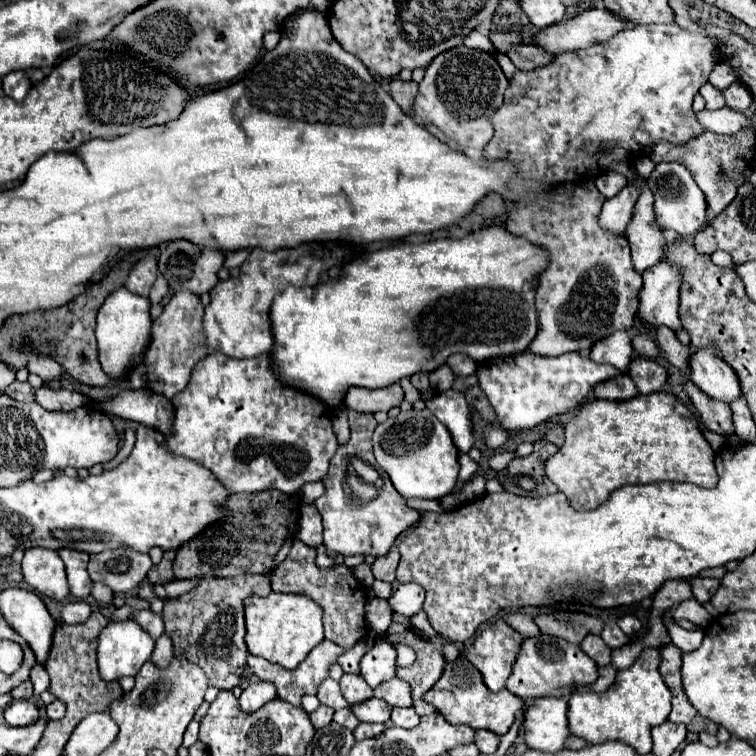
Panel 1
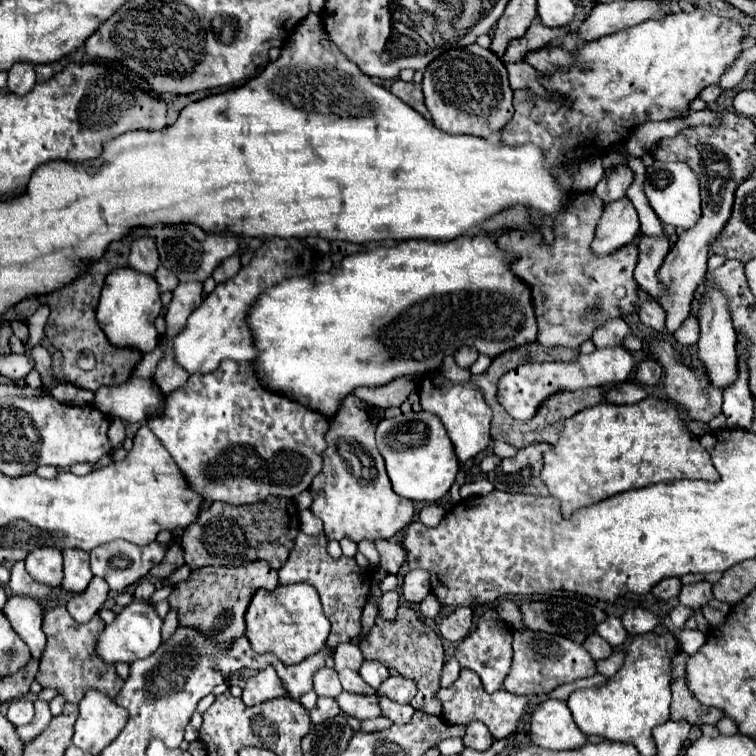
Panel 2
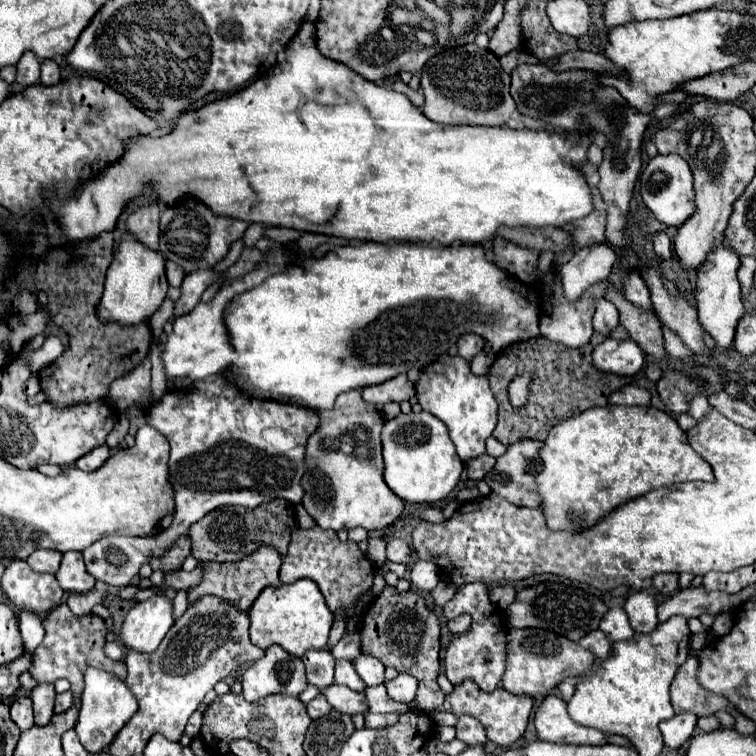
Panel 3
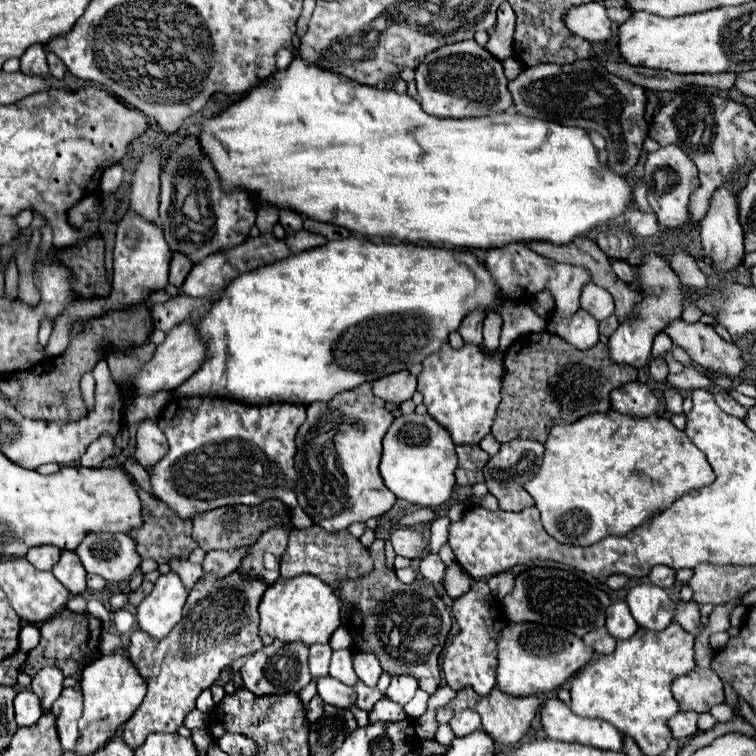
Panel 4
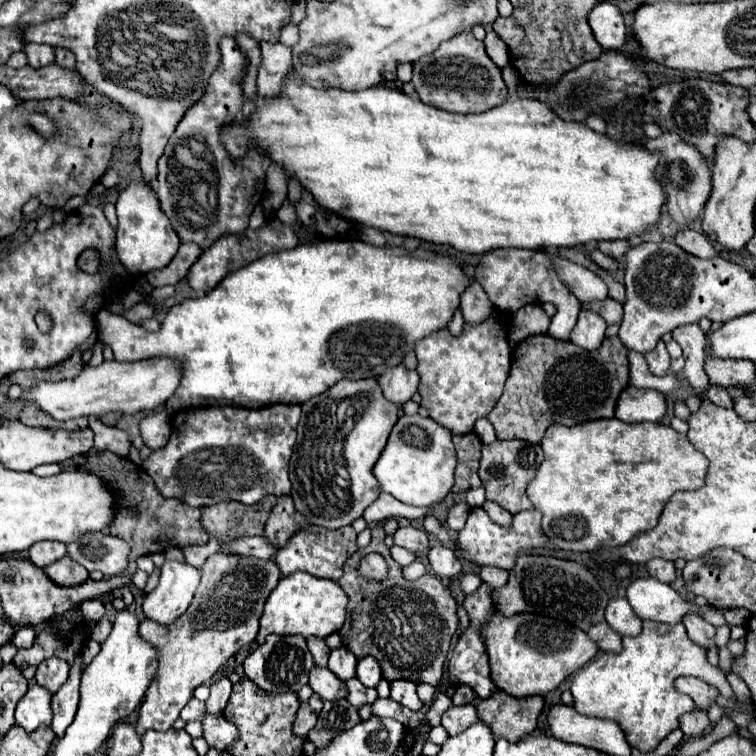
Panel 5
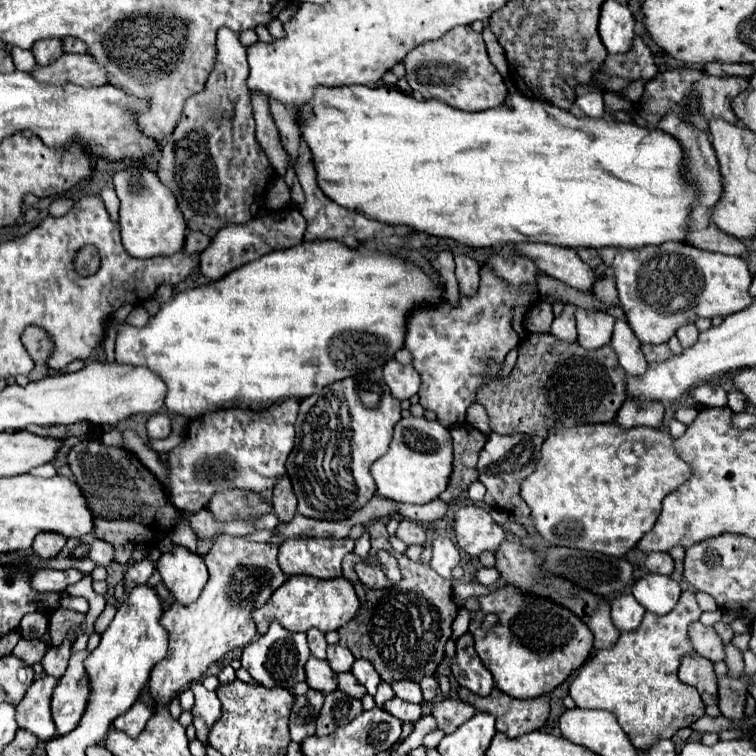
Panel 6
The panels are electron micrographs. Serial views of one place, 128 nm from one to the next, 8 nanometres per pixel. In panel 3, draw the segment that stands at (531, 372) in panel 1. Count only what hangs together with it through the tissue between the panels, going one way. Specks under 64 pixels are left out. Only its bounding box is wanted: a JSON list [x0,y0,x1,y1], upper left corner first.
[508,338,644,408]

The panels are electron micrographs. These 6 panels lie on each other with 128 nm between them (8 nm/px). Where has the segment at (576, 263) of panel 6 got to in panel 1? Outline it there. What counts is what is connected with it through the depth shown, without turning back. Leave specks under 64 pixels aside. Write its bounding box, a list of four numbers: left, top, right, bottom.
[590,332,632,374]

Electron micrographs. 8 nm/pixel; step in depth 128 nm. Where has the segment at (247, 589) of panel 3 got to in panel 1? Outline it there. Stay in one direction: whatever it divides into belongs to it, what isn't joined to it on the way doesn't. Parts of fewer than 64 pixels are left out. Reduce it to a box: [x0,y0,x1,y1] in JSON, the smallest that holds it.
[164,574,270,690]

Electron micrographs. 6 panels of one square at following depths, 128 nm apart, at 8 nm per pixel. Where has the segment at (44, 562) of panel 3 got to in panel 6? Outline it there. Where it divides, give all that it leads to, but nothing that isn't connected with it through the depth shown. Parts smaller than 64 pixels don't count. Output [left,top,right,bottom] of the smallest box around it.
[32,532,66,560]

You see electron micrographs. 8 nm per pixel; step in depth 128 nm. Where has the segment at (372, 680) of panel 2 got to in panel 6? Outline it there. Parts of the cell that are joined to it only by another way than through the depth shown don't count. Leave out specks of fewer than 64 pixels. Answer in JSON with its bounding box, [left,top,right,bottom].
[350,660,380,696]

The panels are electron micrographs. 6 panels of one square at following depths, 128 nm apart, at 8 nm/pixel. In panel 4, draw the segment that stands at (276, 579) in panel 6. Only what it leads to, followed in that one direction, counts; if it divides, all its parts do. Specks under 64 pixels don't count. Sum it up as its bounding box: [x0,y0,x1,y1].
[122,572,266,750]

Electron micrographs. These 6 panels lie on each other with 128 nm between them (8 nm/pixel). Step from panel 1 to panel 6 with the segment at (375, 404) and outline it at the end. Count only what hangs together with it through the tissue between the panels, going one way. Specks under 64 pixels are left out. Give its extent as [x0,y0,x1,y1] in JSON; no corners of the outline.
[384,360,420,400]

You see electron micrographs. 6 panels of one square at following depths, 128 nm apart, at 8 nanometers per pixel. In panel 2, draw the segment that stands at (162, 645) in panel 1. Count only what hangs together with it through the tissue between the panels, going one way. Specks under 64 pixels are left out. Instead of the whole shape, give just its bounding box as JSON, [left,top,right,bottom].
[162,610,178,642]

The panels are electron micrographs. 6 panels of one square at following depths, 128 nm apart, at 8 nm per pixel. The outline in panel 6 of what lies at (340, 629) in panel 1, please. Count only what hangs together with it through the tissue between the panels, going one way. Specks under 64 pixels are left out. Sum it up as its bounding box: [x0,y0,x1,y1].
[278,538,354,578]

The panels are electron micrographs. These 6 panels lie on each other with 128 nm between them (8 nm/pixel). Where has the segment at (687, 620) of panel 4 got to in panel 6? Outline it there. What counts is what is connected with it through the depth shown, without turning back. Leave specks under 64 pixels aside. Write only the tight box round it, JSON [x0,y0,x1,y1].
[688,622,724,662]

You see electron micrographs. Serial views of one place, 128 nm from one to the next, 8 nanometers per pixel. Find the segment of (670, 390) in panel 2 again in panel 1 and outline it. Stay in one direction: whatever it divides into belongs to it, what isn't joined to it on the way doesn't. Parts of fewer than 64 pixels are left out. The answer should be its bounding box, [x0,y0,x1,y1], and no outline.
[684,382,734,436]

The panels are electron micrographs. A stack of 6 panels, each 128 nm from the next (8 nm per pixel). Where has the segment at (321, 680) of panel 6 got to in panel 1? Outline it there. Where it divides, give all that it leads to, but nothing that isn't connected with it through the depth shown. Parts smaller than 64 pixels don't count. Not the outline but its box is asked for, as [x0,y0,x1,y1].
[352,698,392,724]

